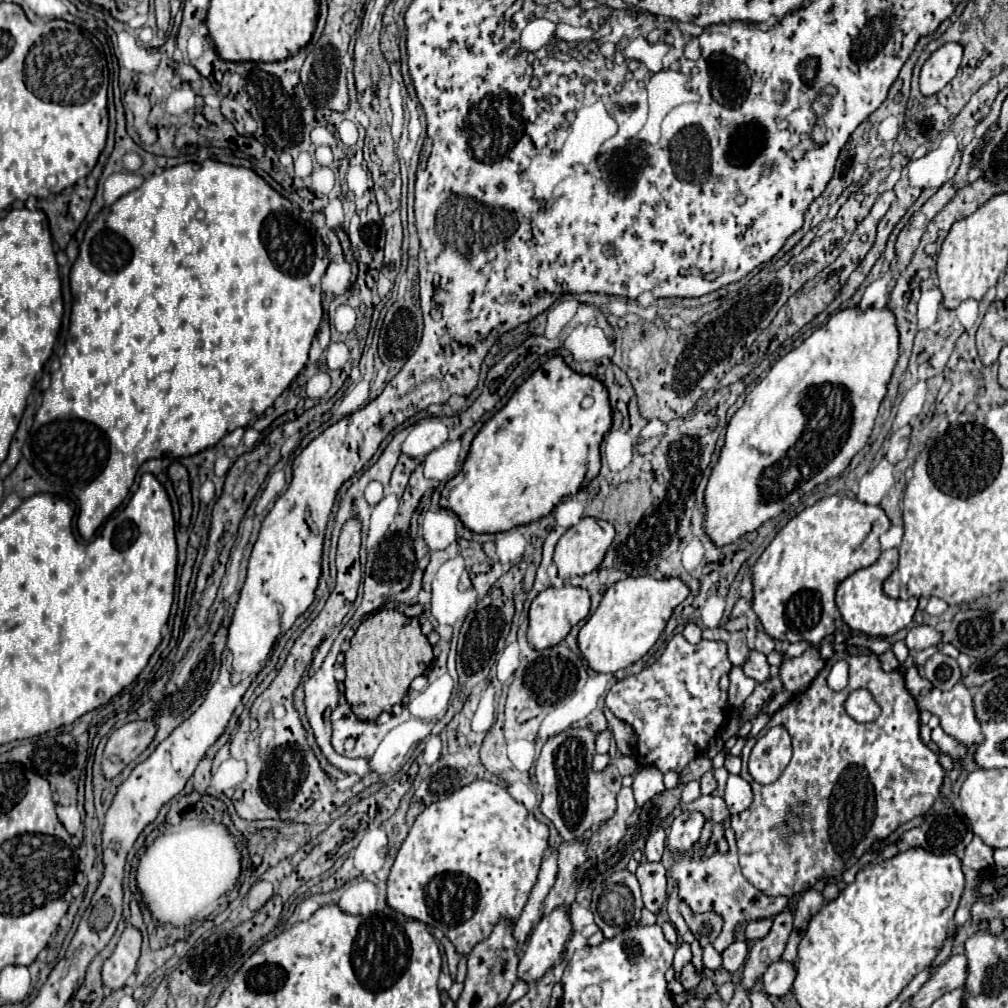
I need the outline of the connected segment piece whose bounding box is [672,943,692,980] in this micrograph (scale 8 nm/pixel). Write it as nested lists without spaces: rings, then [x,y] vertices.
[[[683,943],[682,945],[677,946],[672,964],[672,967],[675,970],[675,977],[677,980],[680,979],[681,969],[685,964],[691,961],[691,958],[692,953],[689,944]]]

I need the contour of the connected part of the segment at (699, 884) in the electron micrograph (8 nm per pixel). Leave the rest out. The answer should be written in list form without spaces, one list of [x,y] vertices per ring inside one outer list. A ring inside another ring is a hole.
[[[726,830],[726,840],[728,840],[728,852],[726,854],[712,854],[710,858],[690,858],[682,856],[680,860],[674,862],[670,876],[676,880],[680,888],[680,898],[688,902],[688,906],[694,912],[710,912],[714,910],[724,918],[724,928],[720,936],[714,940],[714,948],[718,952],[724,952],[728,944],[734,942],[734,928],[740,920],[758,920],[770,918],[782,912],[788,906],[788,898],[784,896],[766,896],[760,894],[740,872],[738,864],[738,850],[736,850],[736,840],[734,840],[734,830]],[[760,910],[760,912],[758,912]]]

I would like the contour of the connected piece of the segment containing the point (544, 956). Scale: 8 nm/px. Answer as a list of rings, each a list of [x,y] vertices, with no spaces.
[[[556,908],[552,914],[542,916],[526,942],[524,954],[520,956],[518,978],[526,984],[540,980],[558,962],[570,936],[572,924],[564,908]]]

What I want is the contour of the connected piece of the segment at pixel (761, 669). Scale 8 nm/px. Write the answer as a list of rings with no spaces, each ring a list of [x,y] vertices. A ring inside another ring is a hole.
[[[750,650],[748,662],[744,662],[742,670],[744,670],[746,676],[754,678],[756,682],[764,682],[764,680],[770,678],[770,666],[766,662],[766,654],[756,652],[756,650]]]

